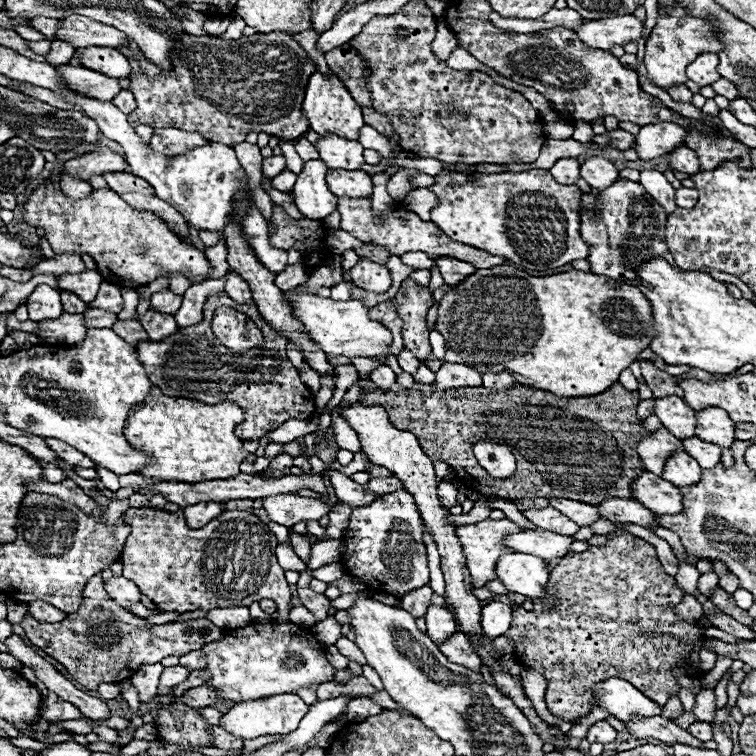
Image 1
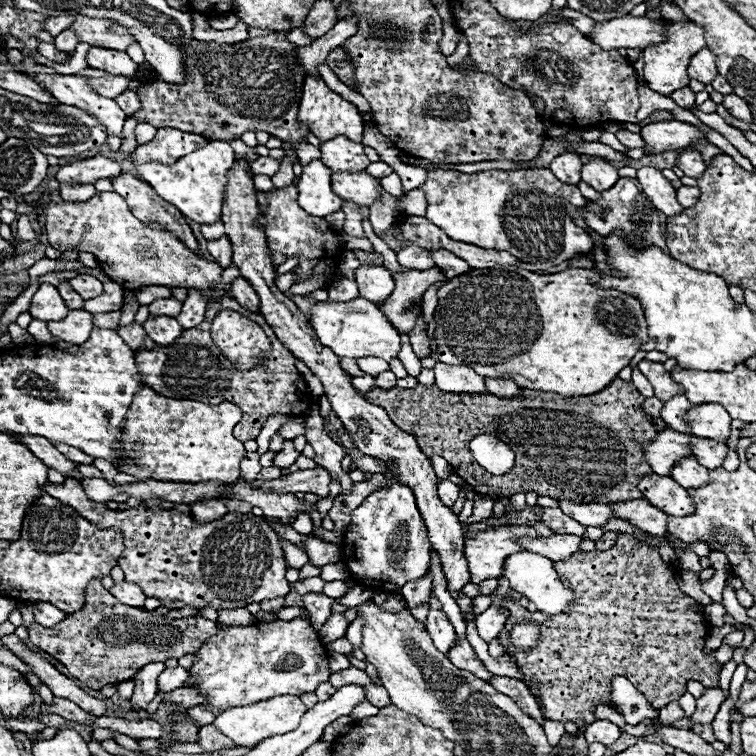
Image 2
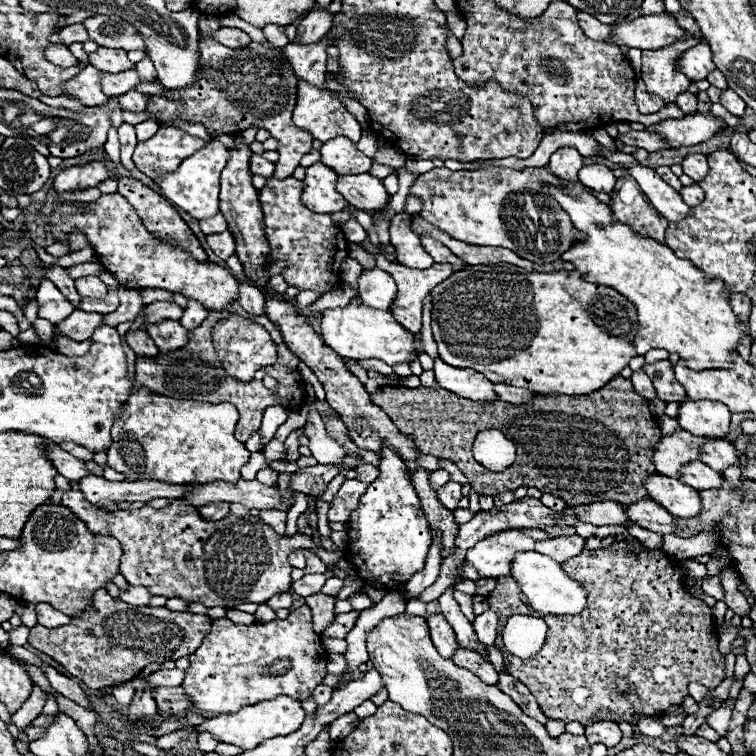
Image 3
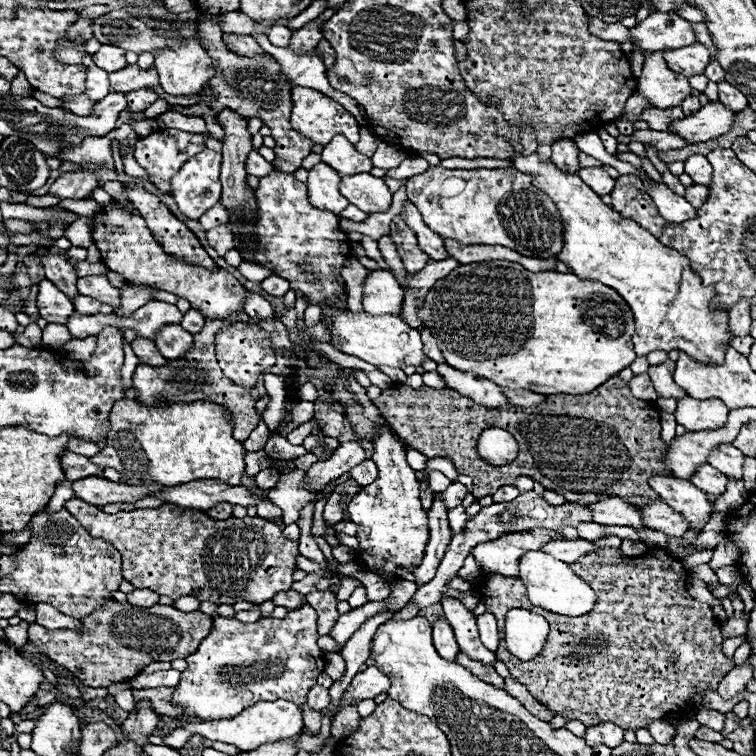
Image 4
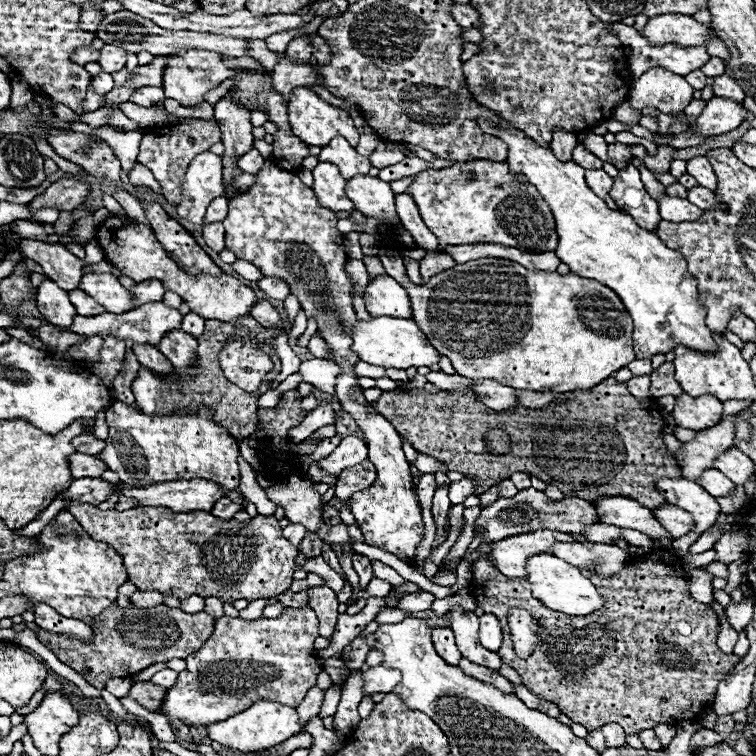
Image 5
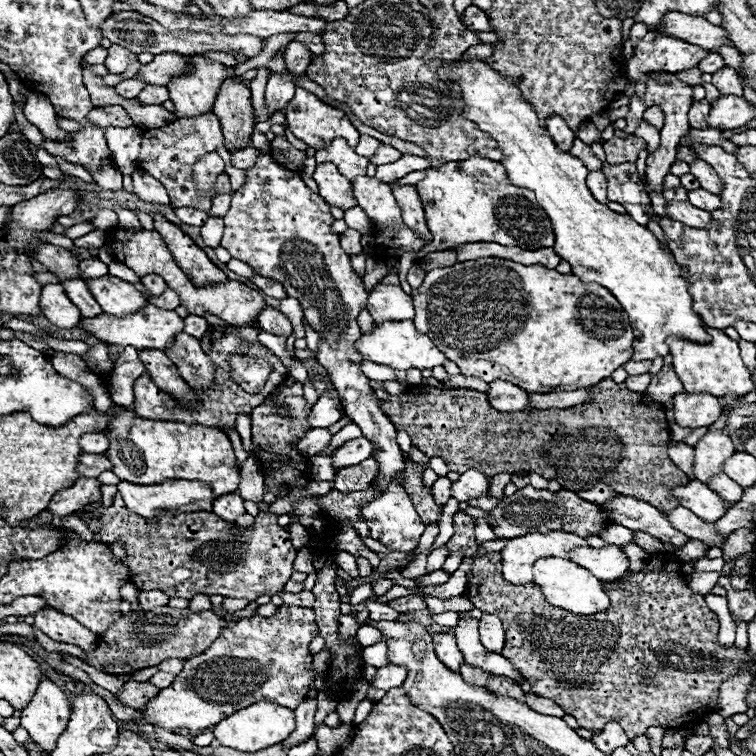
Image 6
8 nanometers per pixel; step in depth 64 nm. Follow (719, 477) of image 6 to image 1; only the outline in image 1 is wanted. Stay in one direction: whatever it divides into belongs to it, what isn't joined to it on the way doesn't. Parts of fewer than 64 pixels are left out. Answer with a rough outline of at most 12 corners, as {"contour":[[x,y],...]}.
{"contour":[[678,448],[666,460],[662,478],[676,486],[700,480],[700,466]]}

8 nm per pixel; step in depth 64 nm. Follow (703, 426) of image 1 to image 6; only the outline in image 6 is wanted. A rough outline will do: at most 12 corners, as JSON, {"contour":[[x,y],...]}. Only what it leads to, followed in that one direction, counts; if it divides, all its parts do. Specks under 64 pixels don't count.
{"contour":[[676,394],[682,428],[714,424],[722,404],[712,394]]}

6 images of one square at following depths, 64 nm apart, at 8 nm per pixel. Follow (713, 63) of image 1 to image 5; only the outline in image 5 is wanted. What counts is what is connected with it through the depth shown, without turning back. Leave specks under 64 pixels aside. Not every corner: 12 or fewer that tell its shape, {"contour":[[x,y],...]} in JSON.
{"contour":[[621,22],[612,32],[631,48],[633,80],[648,66],[686,76],[710,58],[704,46],[648,46],[634,27]]}

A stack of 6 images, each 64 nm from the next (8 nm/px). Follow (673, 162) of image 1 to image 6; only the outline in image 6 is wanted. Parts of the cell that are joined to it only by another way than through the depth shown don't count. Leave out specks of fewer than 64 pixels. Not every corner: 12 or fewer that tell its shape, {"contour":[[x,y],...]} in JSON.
{"contour":[[700,158],[690,162],[690,174],[704,190],[720,194],[720,178]]}

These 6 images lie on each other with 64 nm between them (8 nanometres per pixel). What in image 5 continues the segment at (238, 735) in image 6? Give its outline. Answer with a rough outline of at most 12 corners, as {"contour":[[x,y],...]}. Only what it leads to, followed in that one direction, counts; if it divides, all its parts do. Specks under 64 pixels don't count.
{"contour":[[260,700],[208,724],[208,738],[258,752],[300,732],[296,708]]}

